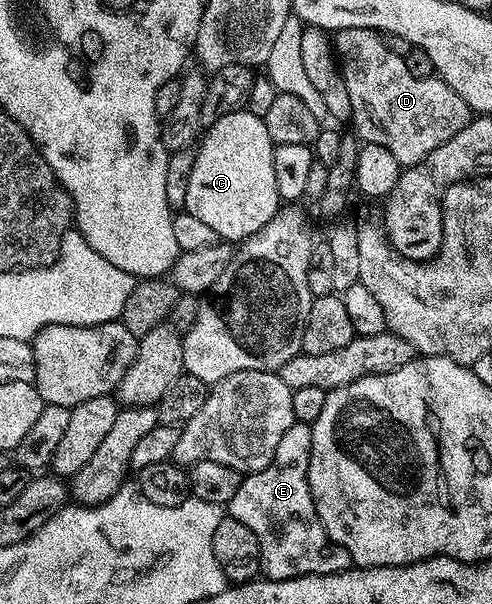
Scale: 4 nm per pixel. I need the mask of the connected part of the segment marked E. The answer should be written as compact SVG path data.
M294 422L280 445L276 445L272 461L264 469L249 472L228 505L229 518L248 525L256 533L256 541L260 541L261 574L265 578L295 579L351 570L348 549L330 540L316 513L308 485L311 453L311 424Z

